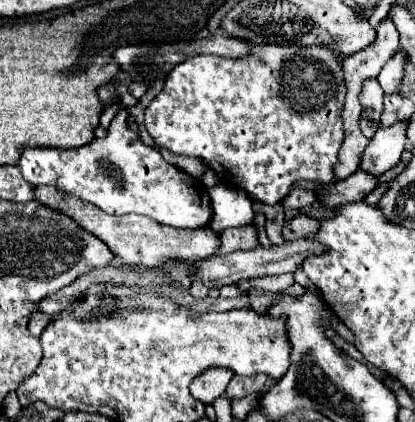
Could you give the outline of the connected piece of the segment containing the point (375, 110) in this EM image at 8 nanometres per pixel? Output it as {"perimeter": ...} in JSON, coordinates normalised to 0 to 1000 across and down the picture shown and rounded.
{"perimeter":[[[899,182],[899,187],[880,187],[875,197],[875,211],[865,220],[865,239],[875,249],[875,277],[880,282],[913,282],[918,277],[918,263],[923,263],[923,211],[913,201],[913,192]]]}

